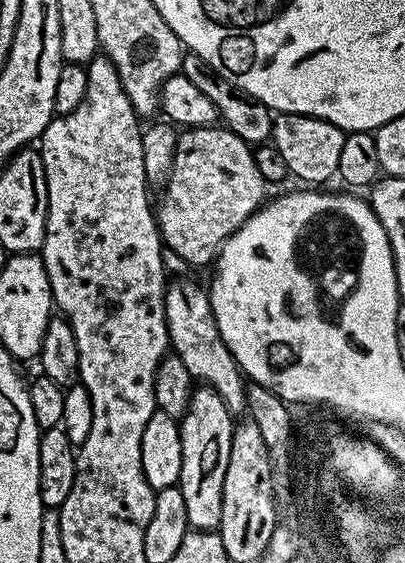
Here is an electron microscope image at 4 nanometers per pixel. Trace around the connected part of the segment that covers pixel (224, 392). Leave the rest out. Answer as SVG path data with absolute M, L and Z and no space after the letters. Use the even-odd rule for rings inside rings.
M185 276L174 277L177 279L175 279L174 282L172 279L165 288L165 315L167 316L167 328L169 329L172 353L177 354L179 360L183 360L187 372L191 372L194 380L210 386L215 392L219 392L223 404L227 404L230 415L244 415L246 413L245 385L247 379L241 367L238 366L235 356L231 356L227 344L223 344L223 336L219 336L219 324L215 324L215 316L209 303L209 291L202 287L200 290L191 279L181 277Z

